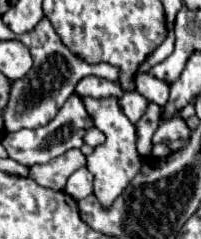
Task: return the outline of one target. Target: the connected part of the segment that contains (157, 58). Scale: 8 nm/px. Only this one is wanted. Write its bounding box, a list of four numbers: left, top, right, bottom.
[139,24,175,72]

